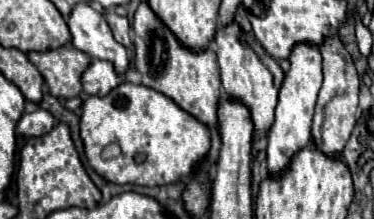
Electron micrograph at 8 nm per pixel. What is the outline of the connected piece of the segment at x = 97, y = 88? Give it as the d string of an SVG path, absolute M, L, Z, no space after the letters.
M93 60L81 82L87 96L107 96L111 88L117 88L121 82L125 82L125 74L115 72L115 66L107 60Z

